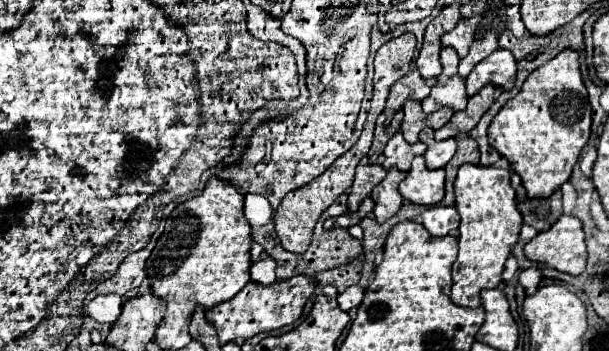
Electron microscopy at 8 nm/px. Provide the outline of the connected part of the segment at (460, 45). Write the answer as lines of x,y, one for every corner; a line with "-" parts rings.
473,16
469,20
465,20
465,18
459,20
459,26
455,26
455,30
443,34
441,44
455,48
459,58
465,58
475,40
475,28
477,28
479,20
481,20
481,16

